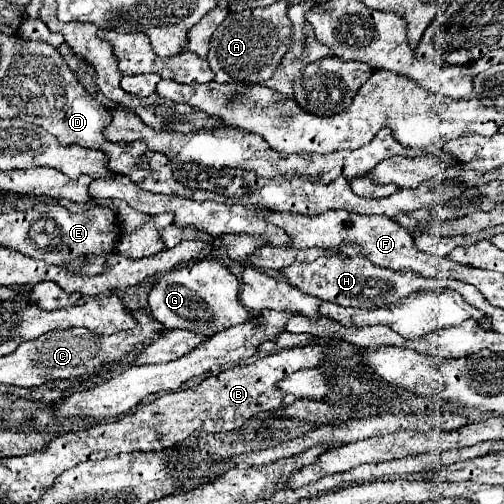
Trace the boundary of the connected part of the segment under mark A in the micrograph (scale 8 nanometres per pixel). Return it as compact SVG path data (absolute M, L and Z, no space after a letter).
M276 1L274 5L264 7L264 9L246 9L242 13L230 13L224 19L224 23L220 23L220 27L214 31L212 41L210 41L208 63L216 75L214 81L216 83L260 83L264 79L270 79L280 59L292 45L292 23L286 11L288 11L288 3Z

